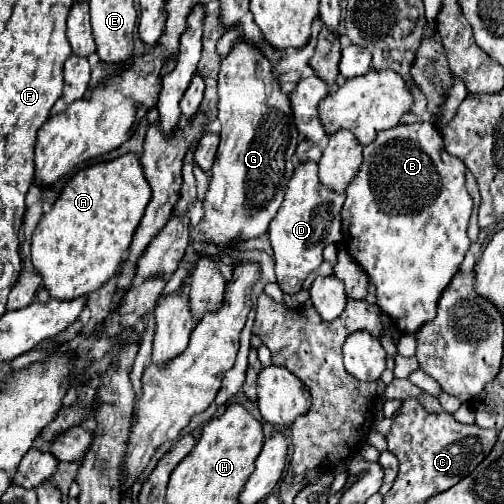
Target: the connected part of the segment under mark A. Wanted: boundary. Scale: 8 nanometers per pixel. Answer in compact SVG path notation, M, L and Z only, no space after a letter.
M127 153L119 159L97 163L81 169L61 191L53 209L45 213L33 233L31 241L31 259L33 267L39 271L45 289L55 299L75 299L85 293L97 291L111 277L119 273L121 263L129 255L129 245L139 227L145 207L151 199L151 189L145 181L141 161L135 153Z

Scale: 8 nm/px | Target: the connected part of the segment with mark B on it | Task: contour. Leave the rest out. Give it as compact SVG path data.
M413 123L413 125L397 125L389 131L383 131L377 135L377 139L373 143L369 143L363 149L363 165L357 173L357 177L349 183L349 187L345 189L347 193L347 201L343 205L341 217L343 217L343 241L345 247L349 251L351 257L355 257L355 261L361 265L361 269L367 273L367 277L371 279L371 283L377 289L377 305L381 311L385 311L393 321L393 325L397 327L397 331L401 333L417 333L427 321L435 319L437 315L437 301L443 293L443 289L451 283L453 275L459 271L459 265L467 253L467 249L471 247L471 241L467 237L467 225L471 219L471 211L473 211L473 199L465 187L465 163L453 155L449 155L443 147L443 139L439 129L433 123Z

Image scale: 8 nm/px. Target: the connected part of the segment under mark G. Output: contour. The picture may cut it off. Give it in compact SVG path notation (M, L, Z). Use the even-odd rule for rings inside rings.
M237 39L229 55L221 61L217 107L217 119L221 123L220 143L215 155L215 163L211 167L209 189L203 201L205 215L193 233L193 245L197 255L207 255L205 243L209 239L215 241L217 249L223 249L233 239L253 239L253 237L261 237L267 231L269 221L275 217L277 209L281 207L287 181L291 179L293 173L293 155L299 143L299 131L295 127L291 99L287 93L281 91L271 61L263 57L263 53L255 45L243 39Z

